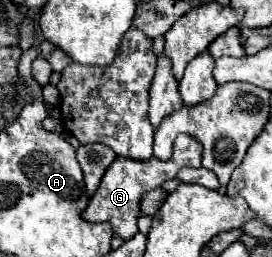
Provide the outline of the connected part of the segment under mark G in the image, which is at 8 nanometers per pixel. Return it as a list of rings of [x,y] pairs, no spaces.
[[[182,134],[182,136],[176,138],[174,146],[176,146],[176,156],[170,158],[168,162],[160,162],[156,158],[150,158],[150,160],[144,160],[144,162],[136,162],[136,160],[130,160],[130,158],[116,158],[110,164],[110,170],[106,170],[96,194],[90,198],[90,204],[88,204],[86,212],[82,214],[82,218],[88,220],[88,222],[108,222],[108,224],[112,224],[114,236],[118,236],[122,240],[130,240],[138,232],[136,222],[140,218],[142,196],[146,192],[162,186],[166,180],[176,178],[180,168],[200,166],[202,146],[198,146],[198,142],[194,142],[194,138]]]

